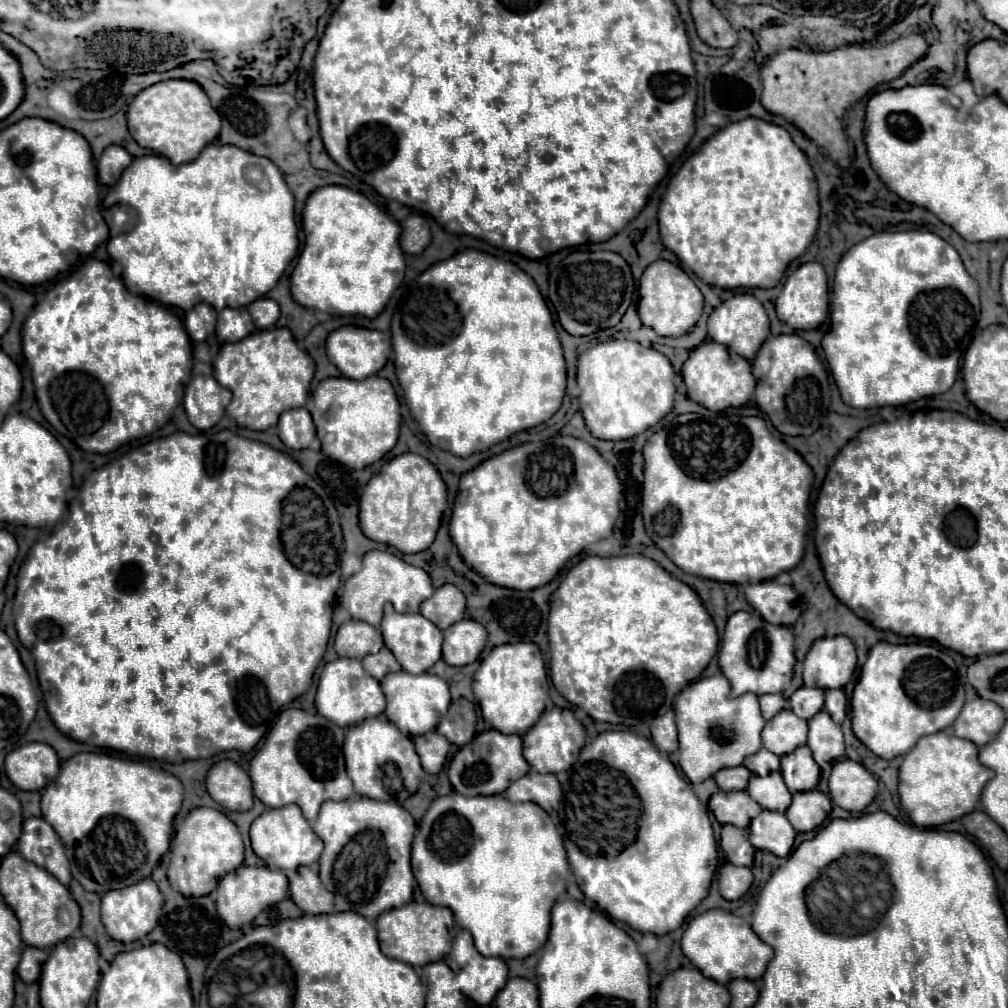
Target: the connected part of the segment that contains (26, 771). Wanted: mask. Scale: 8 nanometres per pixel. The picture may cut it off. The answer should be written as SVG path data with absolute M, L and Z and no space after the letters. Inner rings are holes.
M26 743L6 755L4 767L18 789L40 791L58 775L60 759L46 743Z

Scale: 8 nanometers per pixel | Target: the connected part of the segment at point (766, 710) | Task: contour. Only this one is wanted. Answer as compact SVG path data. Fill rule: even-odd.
M782 693L776 695L760 695L760 709L764 719L772 719L778 711L788 709L788 701L782 697Z

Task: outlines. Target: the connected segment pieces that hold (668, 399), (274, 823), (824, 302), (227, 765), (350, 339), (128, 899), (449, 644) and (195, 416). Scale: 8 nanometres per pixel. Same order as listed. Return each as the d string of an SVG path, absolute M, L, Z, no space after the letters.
M614 339L614 341L598 343L586 353L582 353L578 359L578 387L582 389L580 405L582 405L586 427L590 429L594 437L608 439L608 441L630 439L630 437L644 433L648 427L656 425L664 415L672 411L674 393L676 393L674 369L670 361L656 349L642 347L640 343L628 341L628 339Z
M286 805L280 809L266 809L250 827L250 841L254 853L266 861L270 869L298 869L300 865L312 865L322 855L322 839L314 835L310 823L304 819L298 805Z
M820 263L800 265L784 283L782 293L776 299L778 319L796 331L810 331L824 323L828 315L828 277Z
M230 759L216 763L208 771L206 789L210 797L228 811L250 811L254 805L250 777Z
M340 327L328 335L326 341L326 353L328 359L340 369L340 373L348 379L366 379L370 375L376 375L388 361L392 347L390 347L390 337L382 331L370 331L370 329L360 329L360 327Z
M142 879L136 885L124 887L120 891L108 891L102 897L102 923L112 939L120 943L132 943L132 941L144 939L156 927L160 919L162 903L164 903L164 897L158 885L152 879Z
M462 619L444 631L442 659L454 667L474 663L482 653L484 643L486 629L474 619Z
M194 375L186 387L184 409L194 427L210 429L224 415L224 409L230 403L230 399L230 391L220 387L214 377Z

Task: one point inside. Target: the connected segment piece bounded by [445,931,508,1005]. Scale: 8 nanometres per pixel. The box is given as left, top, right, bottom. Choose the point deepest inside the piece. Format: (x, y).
(479, 977)

